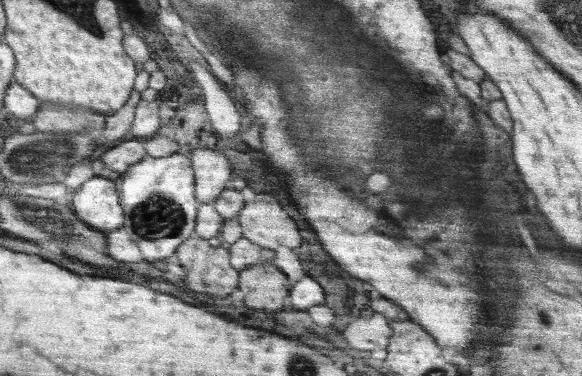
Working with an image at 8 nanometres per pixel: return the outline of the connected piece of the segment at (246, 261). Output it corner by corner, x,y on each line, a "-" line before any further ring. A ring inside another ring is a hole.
243,236
229,245
228,250
230,251
230,264
239,271
263,262
272,263
276,254
274,250
257,245

